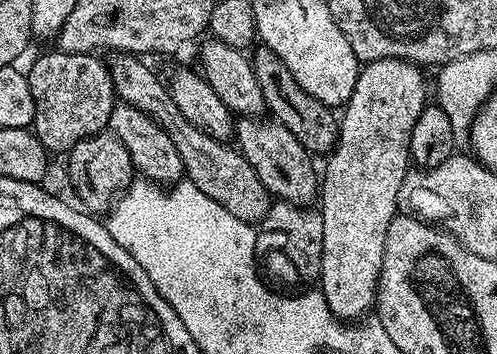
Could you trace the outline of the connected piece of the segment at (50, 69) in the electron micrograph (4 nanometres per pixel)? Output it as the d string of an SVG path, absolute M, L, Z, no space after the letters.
M52 51L43 53L30 68L27 68L31 98L35 98L35 118L31 131L37 137L37 141L45 147L46 153L67 154L75 145L83 142L83 138L91 138L109 128L115 93L108 63L104 59L100 60L100 55L87 52Z

